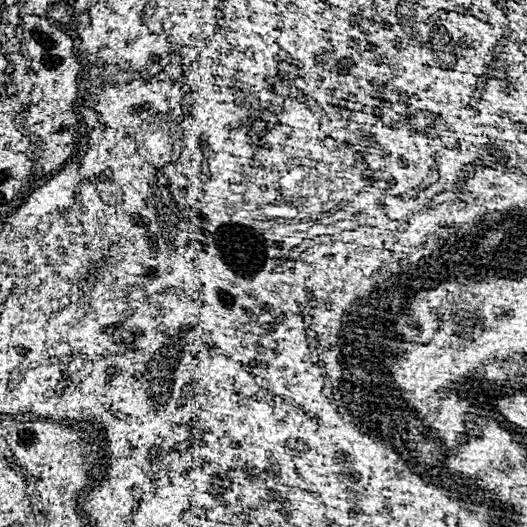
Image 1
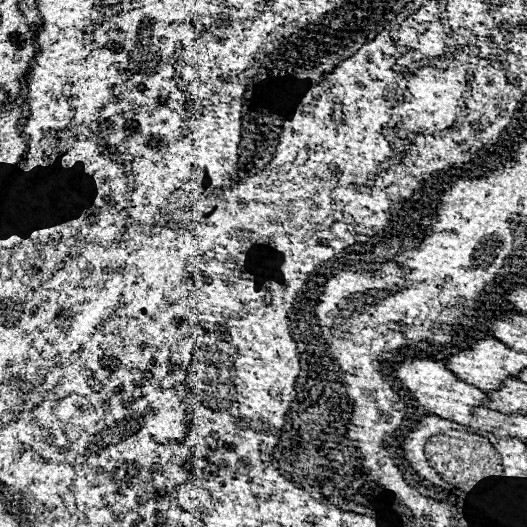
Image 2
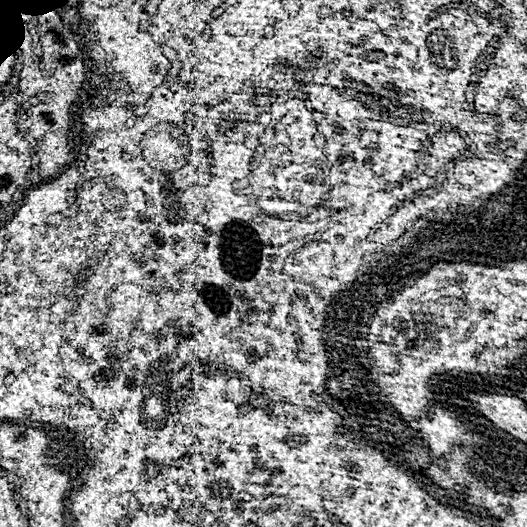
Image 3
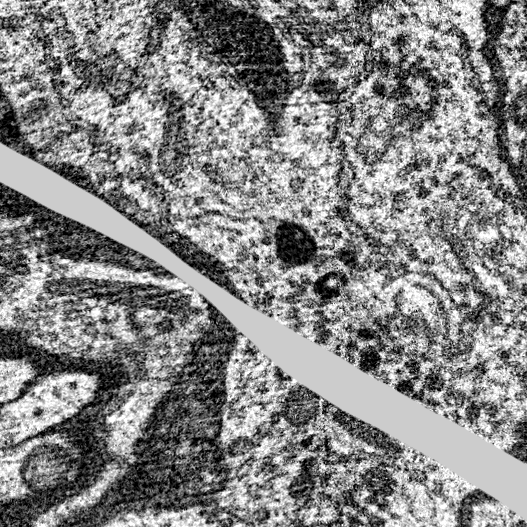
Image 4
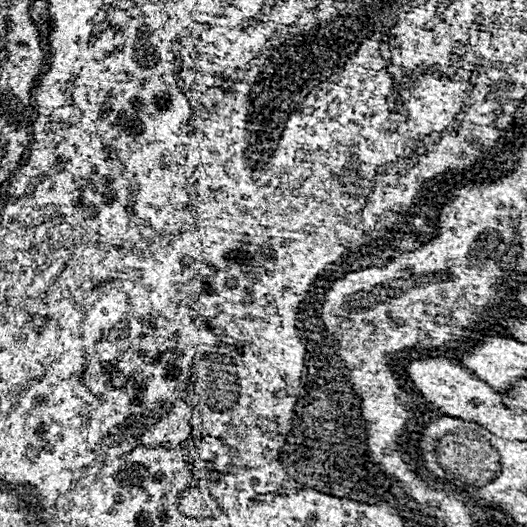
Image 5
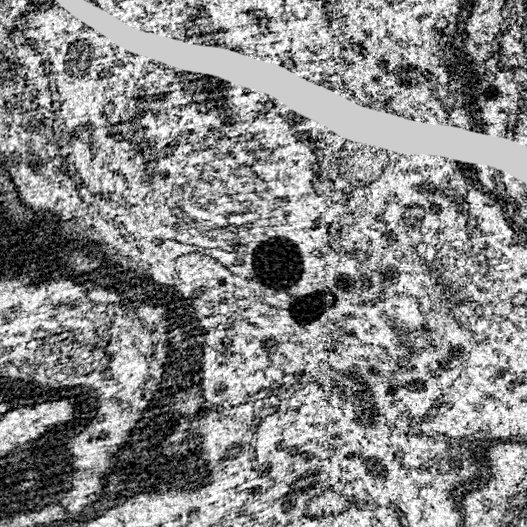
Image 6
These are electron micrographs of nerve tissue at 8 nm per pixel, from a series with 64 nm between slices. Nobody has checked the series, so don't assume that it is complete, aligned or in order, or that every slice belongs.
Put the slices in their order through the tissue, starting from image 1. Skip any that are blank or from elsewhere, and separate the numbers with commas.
1, 3, 6, 4, 5, 2

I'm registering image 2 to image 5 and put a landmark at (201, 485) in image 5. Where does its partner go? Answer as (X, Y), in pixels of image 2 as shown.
(198, 481)

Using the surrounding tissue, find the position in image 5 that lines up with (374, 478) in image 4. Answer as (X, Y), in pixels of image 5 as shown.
(141, 469)

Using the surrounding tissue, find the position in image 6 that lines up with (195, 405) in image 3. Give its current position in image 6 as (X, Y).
(326, 404)

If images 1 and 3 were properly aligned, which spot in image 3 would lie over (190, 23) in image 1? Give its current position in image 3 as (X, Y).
(186, 40)

